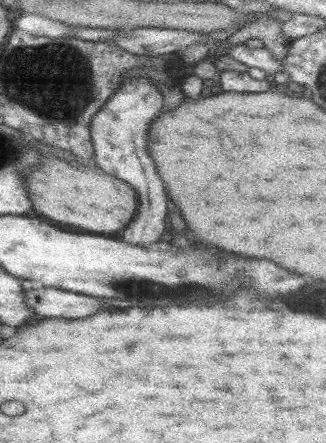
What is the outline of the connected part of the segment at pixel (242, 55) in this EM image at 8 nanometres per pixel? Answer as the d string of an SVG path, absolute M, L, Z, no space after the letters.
M241 44L230 47L227 55L234 56L239 62L251 68L263 70L269 78L279 72L284 72L286 67L285 60L276 59L267 47L249 48L249 46Z

